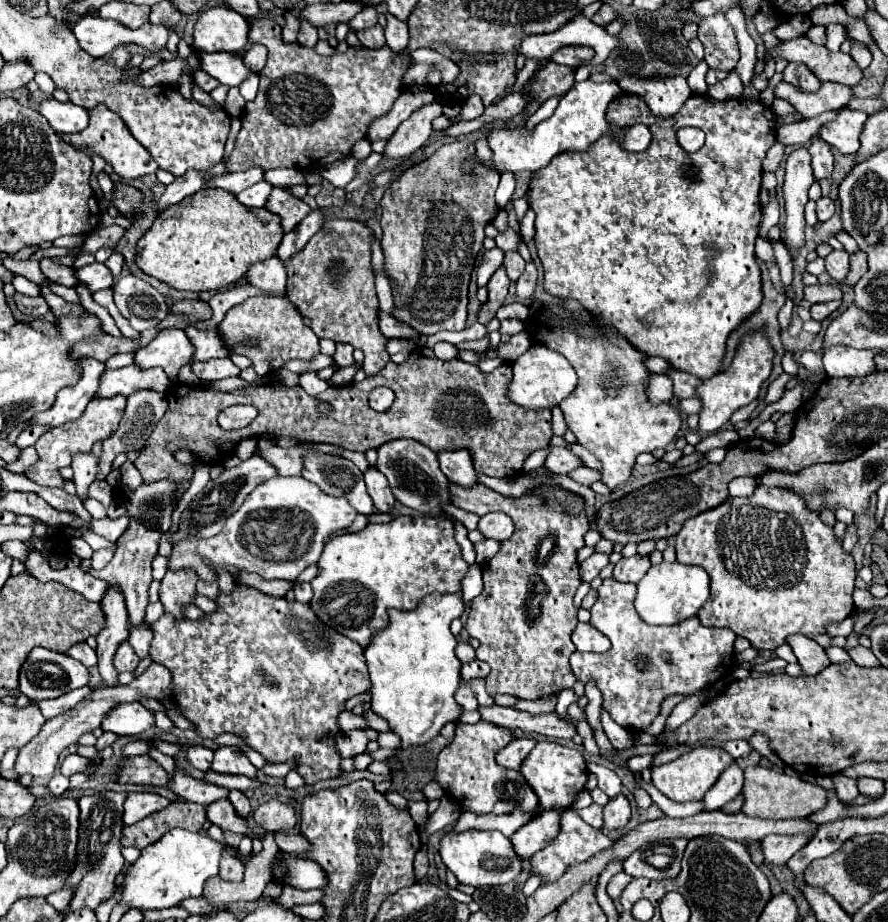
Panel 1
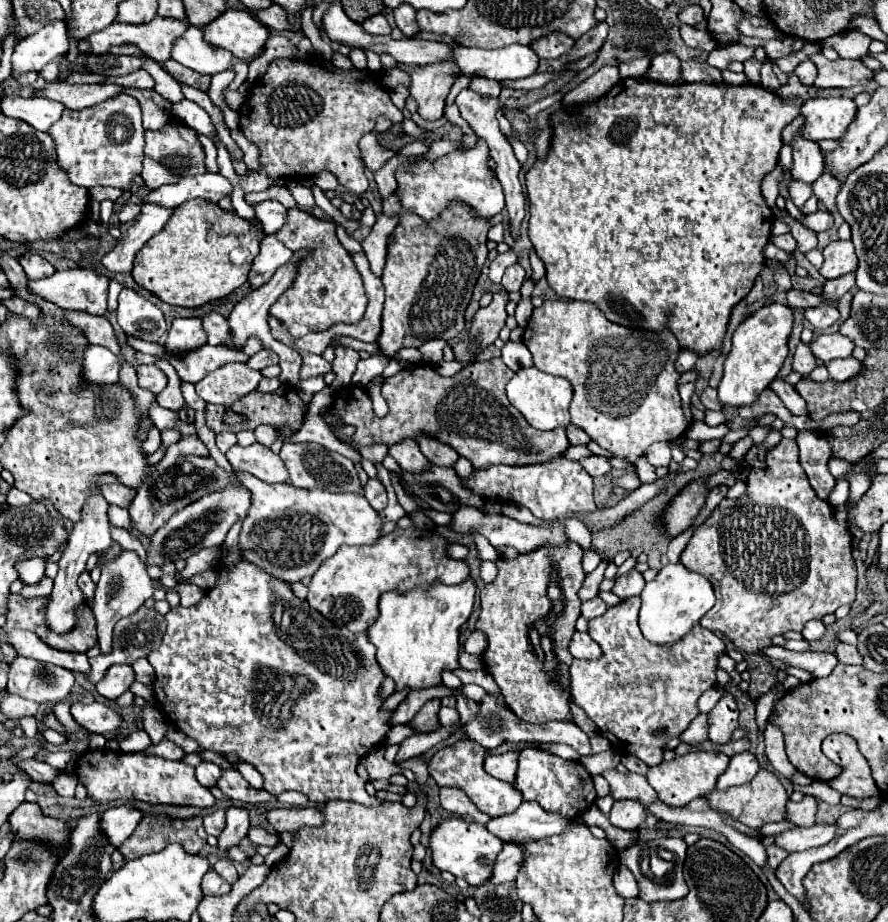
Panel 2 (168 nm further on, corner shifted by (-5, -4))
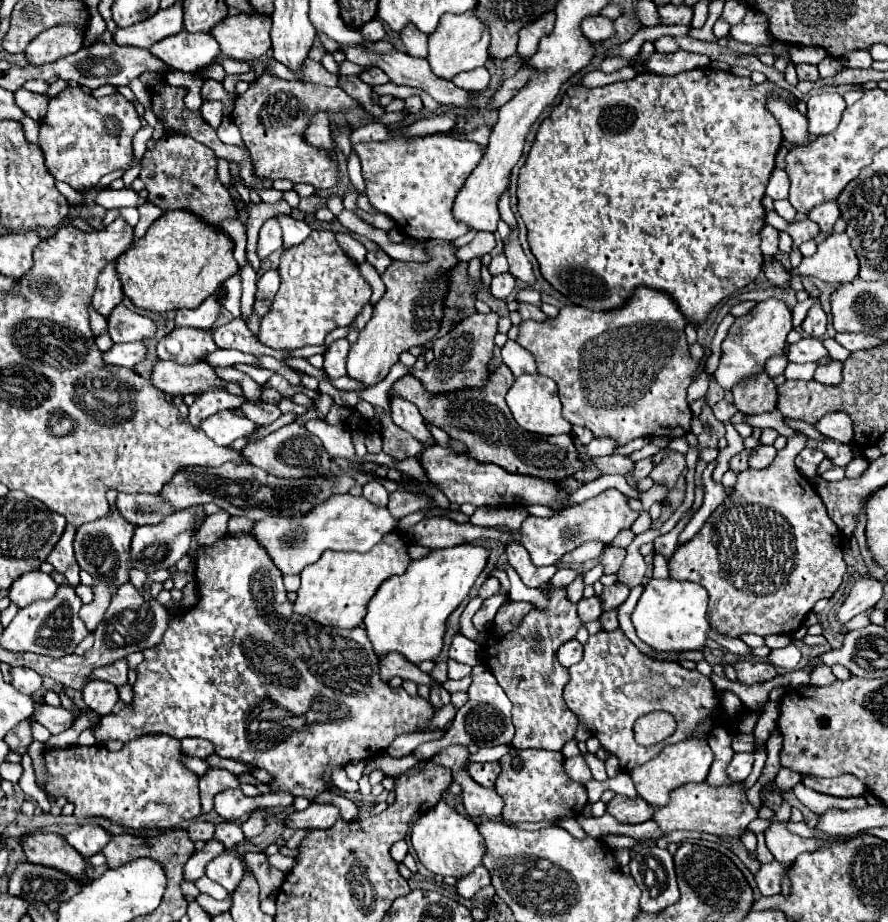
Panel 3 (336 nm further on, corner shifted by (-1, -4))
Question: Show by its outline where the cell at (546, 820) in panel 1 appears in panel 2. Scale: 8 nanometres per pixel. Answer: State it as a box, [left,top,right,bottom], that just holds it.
[490,843,526,883]

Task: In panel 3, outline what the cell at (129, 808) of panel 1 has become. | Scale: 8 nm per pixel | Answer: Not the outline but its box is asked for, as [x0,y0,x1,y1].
[64,825,110,857]

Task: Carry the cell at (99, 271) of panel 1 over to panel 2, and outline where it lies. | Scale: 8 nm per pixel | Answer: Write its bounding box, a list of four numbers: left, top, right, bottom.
[28,269,108,315]

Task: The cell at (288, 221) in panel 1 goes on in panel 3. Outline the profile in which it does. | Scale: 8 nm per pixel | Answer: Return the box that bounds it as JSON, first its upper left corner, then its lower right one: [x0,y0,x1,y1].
[258,231,372,349]

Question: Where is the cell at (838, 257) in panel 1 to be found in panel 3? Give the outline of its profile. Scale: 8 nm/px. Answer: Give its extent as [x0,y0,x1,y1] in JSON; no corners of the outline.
[794,233,860,283]

